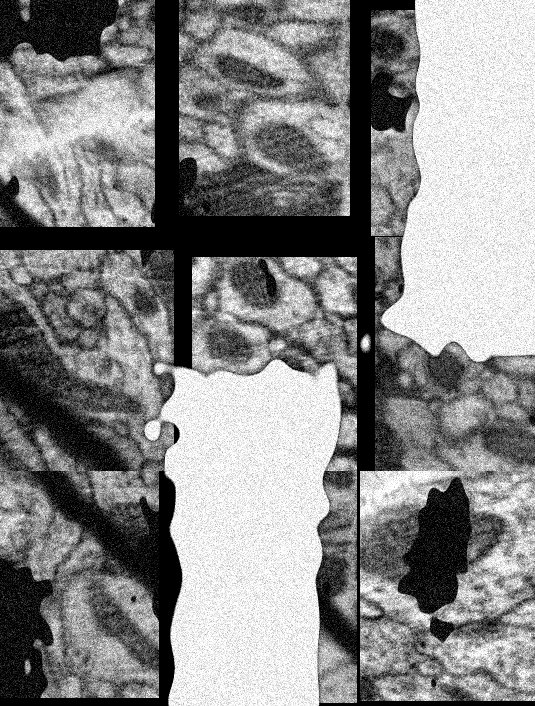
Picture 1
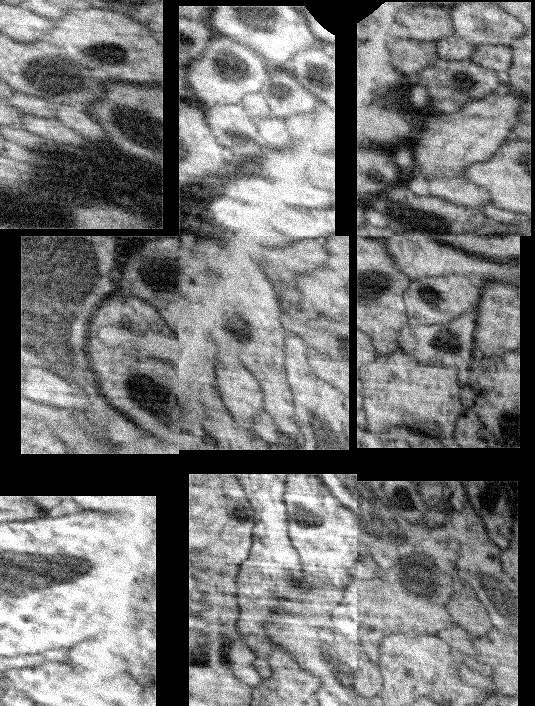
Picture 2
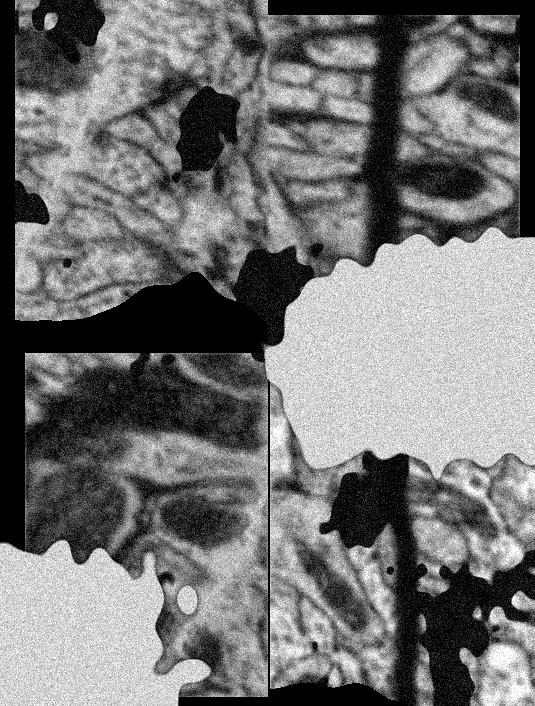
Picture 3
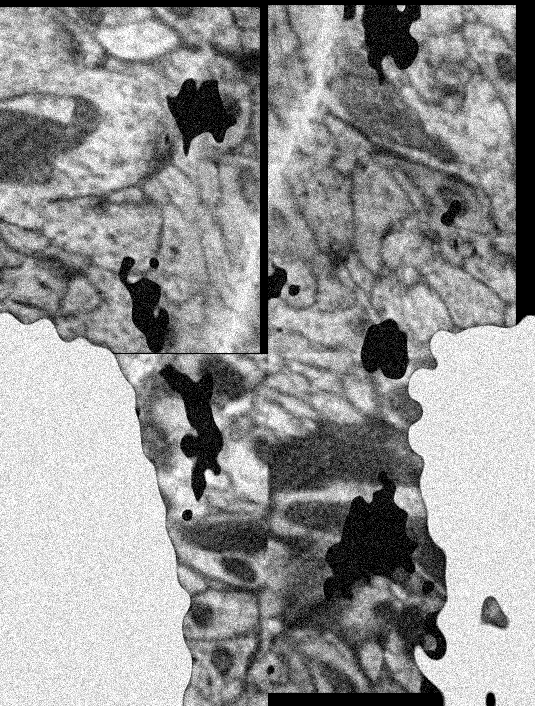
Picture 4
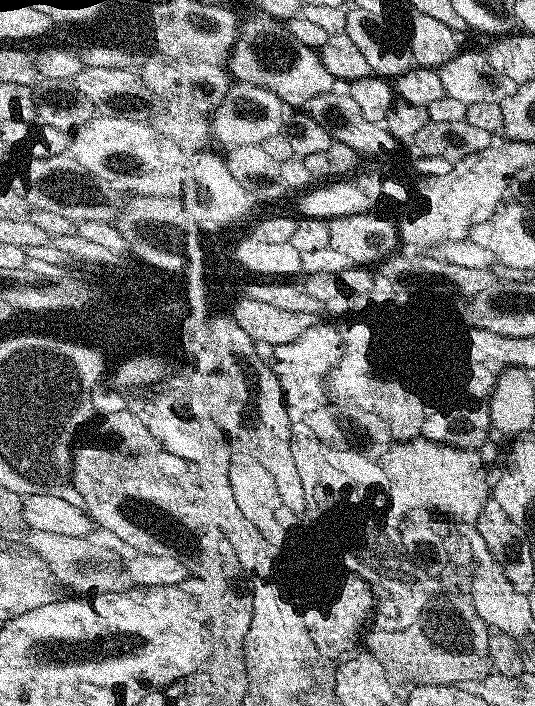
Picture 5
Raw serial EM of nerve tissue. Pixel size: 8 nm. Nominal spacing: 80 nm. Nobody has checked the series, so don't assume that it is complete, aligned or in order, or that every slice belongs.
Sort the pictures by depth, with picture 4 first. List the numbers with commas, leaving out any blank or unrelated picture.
4, 1, 3, 2, 5

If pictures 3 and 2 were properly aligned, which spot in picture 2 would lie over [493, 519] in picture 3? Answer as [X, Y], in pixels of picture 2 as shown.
[511, 593]

